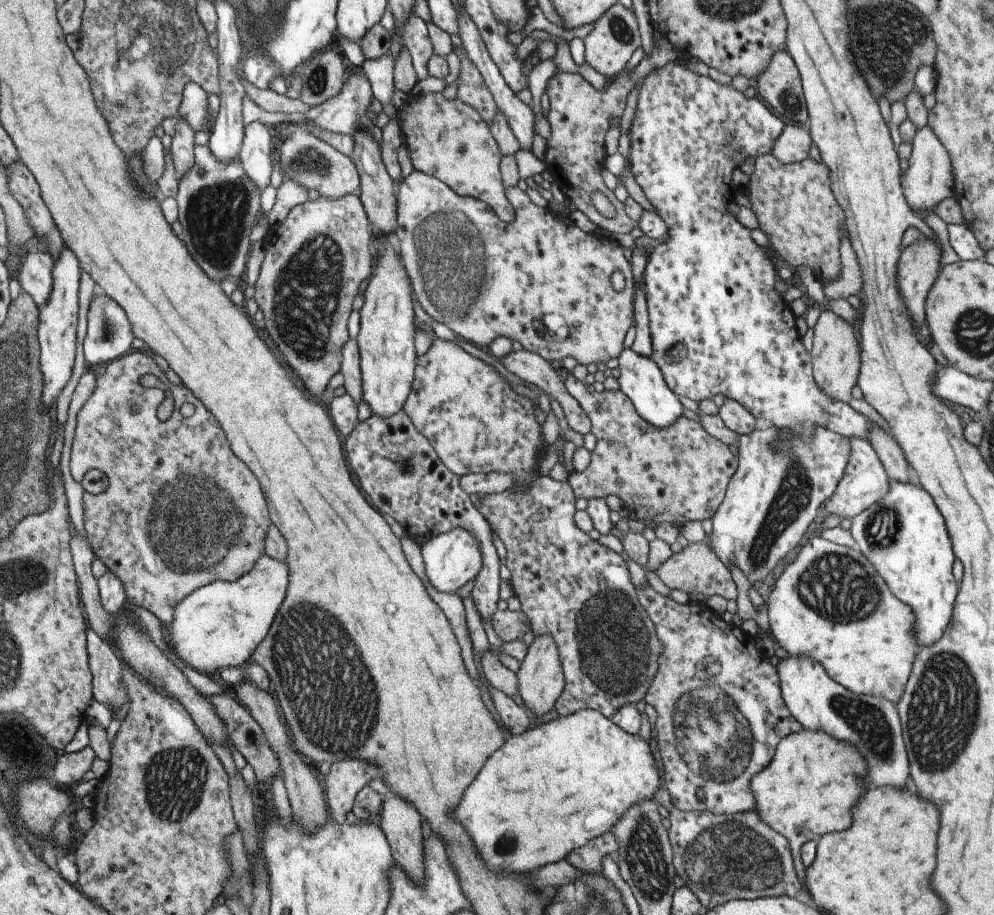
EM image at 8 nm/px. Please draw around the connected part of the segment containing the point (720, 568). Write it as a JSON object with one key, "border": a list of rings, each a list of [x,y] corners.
{"border":[[[690,543],[683,551],[674,553],[655,572],[658,578],[670,588],[670,590],[682,590],[686,594],[702,594],[710,598],[719,594],[726,600],[738,598],[738,588],[728,568],[722,565],[720,558],[712,552],[706,543]]]}

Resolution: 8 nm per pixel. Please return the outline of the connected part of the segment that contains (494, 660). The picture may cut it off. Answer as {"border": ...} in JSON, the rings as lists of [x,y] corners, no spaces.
{"border":[[[490,649],[484,651],[481,656],[481,665],[486,680],[494,688],[502,690],[504,694],[508,694],[510,697],[518,692],[517,674],[514,674],[500,662],[498,653]]]}

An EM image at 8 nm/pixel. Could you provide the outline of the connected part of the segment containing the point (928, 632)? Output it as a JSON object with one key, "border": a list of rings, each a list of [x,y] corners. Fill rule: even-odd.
{"border":[[[892,482],[888,494],[869,506],[864,512],[851,518],[850,534],[854,536],[860,552],[876,566],[878,574],[884,578],[890,592],[906,606],[912,608],[914,624],[912,632],[916,642],[922,647],[930,646],[940,640],[941,634],[948,628],[953,606],[958,596],[959,585],[952,572],[952,564],[956,560],[948,534],[944,517],[932,500],[931,494],[924,490],[920,484],[914,482]]]}

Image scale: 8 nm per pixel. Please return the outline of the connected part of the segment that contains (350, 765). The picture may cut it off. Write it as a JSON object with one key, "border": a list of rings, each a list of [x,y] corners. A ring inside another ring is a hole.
{"border":[[[354,758],[333,762],[325,776],[328,818],[332,822],[344,824],[346,814],[354,806],[356,794],[378,776],[382,776],[380,768],[370,762],[362,762]]]}

